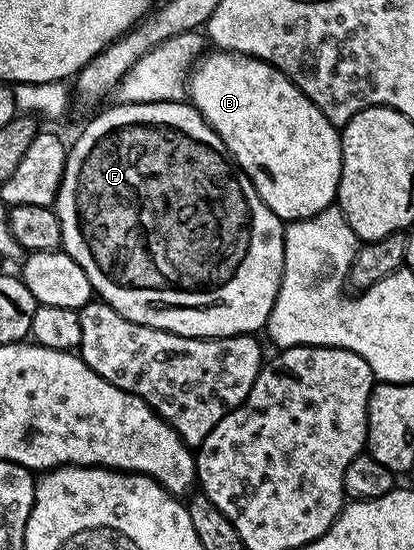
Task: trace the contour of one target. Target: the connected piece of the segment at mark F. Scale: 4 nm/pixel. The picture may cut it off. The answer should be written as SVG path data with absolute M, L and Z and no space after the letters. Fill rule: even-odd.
M178 100L146 102L145 104L125 104L116 102L113 108L100 112L80 132L80 137L71 142L67 149L64 173L54 203L56 217L62 226L62 250L86 274L93 293L103 303L109 304L118 314L158 330L173 332L179 336L242 336L256 334L267 325L270 310L278 298L284 269L284 229L285 225L262 202L258 190L242 169L236 167L228 148L220 135L202 118L191 103Z

